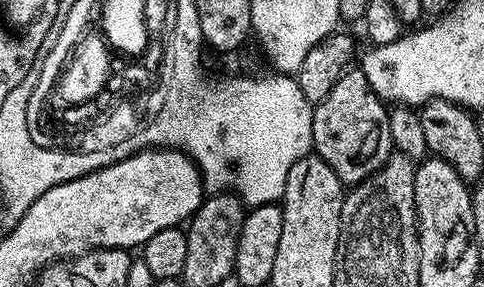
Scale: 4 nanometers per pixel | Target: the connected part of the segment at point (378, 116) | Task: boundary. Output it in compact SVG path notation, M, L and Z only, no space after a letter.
M351 67L338 79L323 101L311 114L311 143L314 152L337 175L344 186L354 187L384 165L393 152L391 132L387 126L388 108L371 90L362 68Z

